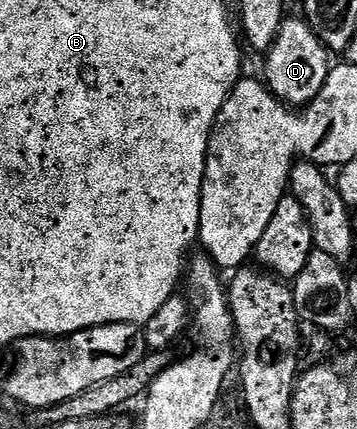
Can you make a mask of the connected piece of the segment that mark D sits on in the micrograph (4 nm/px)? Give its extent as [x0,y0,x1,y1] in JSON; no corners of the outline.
[264,17,332,108]

